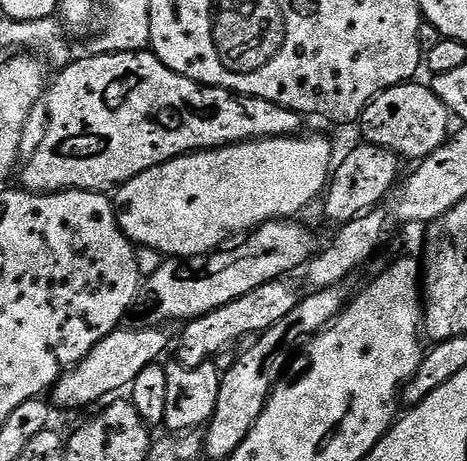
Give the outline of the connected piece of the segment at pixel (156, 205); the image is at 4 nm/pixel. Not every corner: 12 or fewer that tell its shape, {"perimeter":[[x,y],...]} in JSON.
{"perimeter":[[257,138],[114,191],[140,247],[196,258],[294,219],[333,173],[323,138]]}

